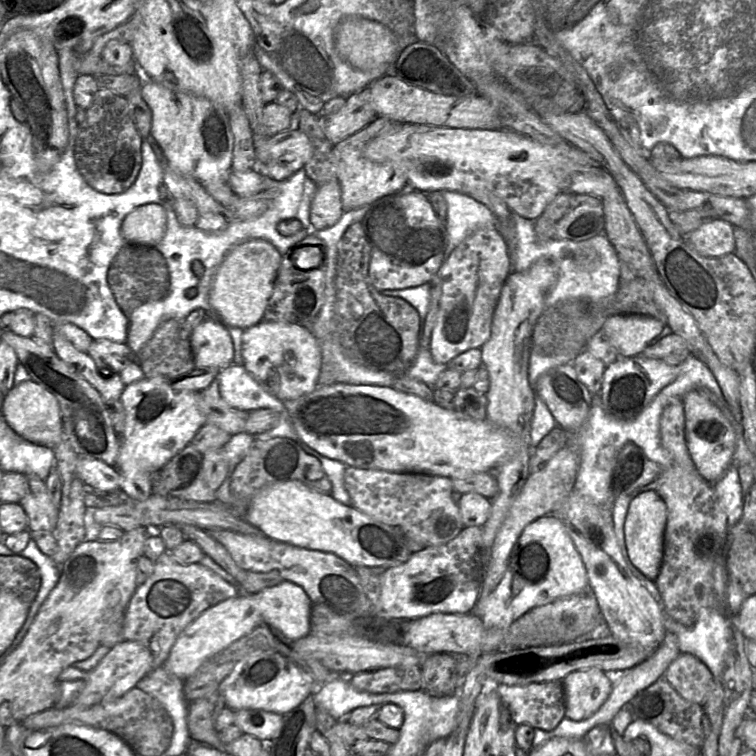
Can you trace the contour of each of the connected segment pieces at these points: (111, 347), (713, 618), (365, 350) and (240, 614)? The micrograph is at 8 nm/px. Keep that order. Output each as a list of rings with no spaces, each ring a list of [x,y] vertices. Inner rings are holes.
[[[93,339],[87,350],[102,375],[119,374],[127,365],[136,361],[136,354],[127,343],[117,343],[108,339]]]
[[[703,607],[698,613],[694,625],[685,626],[667,614],[663,617],[664,628],[667,633],[676,636],[680,653],[689,653],[701,660],[711,672],[714,680],[720,680],[727,665],[727,656],[732,646],[733,627],[721,611]]]
[[[356,222],[351,224],[338,244],[335,326],[337,327],[344,353],[351,361],[372,370],[383,370],[392,375],[402,375],[412,366],[419,349],[419,313],[406,300],[399,297],[385,296],[374,288],[369,279],[370,258],[370,245],[362,223]]]
[[[284,581],[257,593],[241,593],[208,608],[193,620],[174,643],[165,668],[185,681],[211,656],[228,647],[261,624],[271,625],[286,637],[297,640],[310,633],[313,603],[305,590],[292,582]]]

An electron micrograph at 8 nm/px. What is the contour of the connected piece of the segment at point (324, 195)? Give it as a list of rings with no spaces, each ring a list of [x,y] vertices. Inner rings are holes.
[[[338,180],[317,187],[311,204],[311,222],[315,230],[336,224],[343,214],[341,186]]]

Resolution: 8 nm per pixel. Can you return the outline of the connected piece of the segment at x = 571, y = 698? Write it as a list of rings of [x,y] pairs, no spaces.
[[[596,667],[573,671],[562,682],[565,717],[573,721],[592,716],[606,701],[612,689],[610,675]]]

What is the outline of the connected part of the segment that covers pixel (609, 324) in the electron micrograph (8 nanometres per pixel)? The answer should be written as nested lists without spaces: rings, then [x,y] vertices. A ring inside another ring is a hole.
[[[638,315],[608,317],[603,330],[616,347],[620,358],[642,355],[665,325],[658,319]]]

